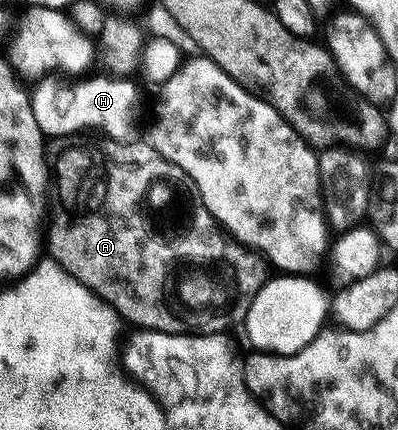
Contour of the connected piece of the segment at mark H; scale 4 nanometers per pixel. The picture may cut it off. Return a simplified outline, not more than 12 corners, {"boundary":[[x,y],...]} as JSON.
{"boundary":[[117,75],[60,85],[29,102],[46,138],[90,125],[113,141],[137,129],[137,85]]}

